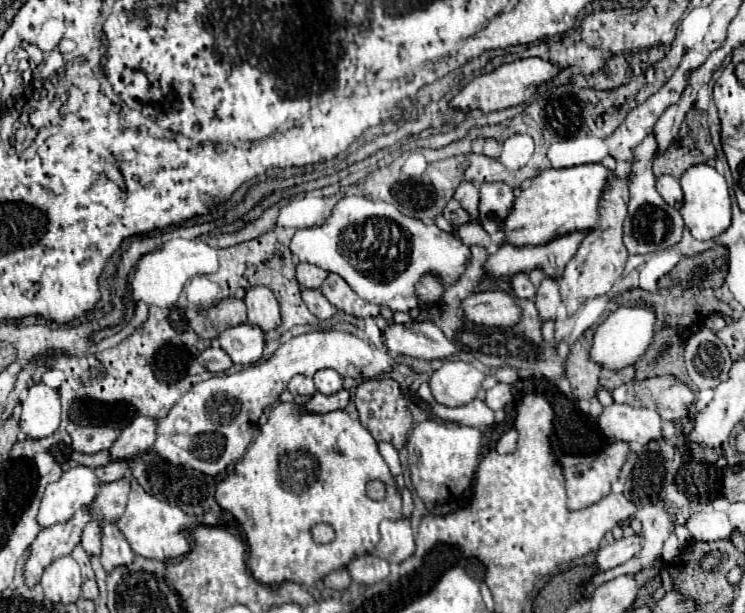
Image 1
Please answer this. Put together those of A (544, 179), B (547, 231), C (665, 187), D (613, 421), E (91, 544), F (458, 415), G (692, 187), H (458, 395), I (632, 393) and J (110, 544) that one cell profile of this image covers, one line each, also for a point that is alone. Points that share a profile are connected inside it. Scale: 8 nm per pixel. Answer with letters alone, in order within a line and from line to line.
A B
C
D
E
F
G
H
I
J

